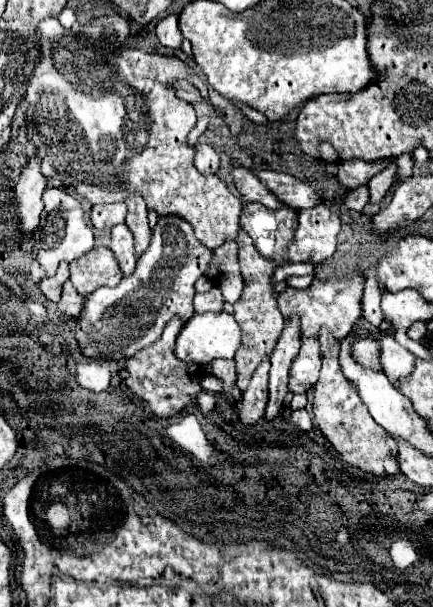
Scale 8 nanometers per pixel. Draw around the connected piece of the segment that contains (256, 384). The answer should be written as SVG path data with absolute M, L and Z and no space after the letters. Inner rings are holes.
M268 356L260 362L260 366L254 370L250 386L246 392L242 392L240 398L240 408L238 416L242 424L256 424L258 414L264 414L266 402L268 402L268 370L270 370L270 360Z

